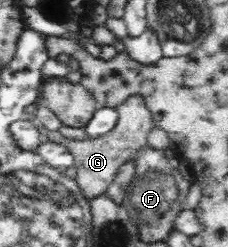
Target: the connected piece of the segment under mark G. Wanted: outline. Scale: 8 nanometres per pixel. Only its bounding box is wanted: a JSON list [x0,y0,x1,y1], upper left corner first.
[62,95,156,199]

